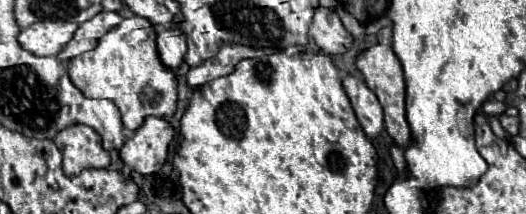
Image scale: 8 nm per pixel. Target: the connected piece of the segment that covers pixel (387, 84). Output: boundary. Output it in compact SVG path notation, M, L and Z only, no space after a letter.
M372 45L368 49L364 49L358 57L356 57L356 69L364 75L364 81L368 85L370 91L376 93L380 105L384 107L384 125L388 135L400 145L406 147L412 141L410 135L410 127L406 121L406 109L404 109L404 97L406 97L406 85L404 85L404 73L402 73L402 65L396 59L394 51L390 45Z

